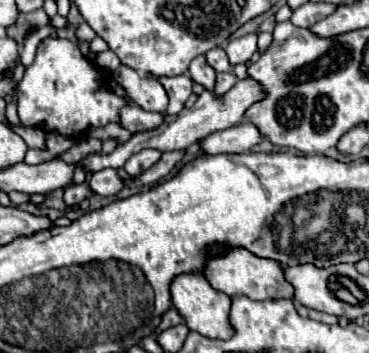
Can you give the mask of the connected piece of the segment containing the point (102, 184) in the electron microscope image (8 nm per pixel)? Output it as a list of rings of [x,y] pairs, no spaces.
[[[103,168],[99,172],[93,172],[89,178],[89,186],[99,196],[115,196],[123,188],[123,180],[117,176],[113,168]]]

